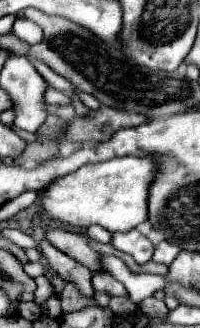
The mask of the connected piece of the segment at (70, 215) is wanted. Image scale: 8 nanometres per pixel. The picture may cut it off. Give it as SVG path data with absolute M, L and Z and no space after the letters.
M125 156L99 164L83 166L41 192L43 214L51 220L59 220L65 226L87 228L99 224L109 232L127 232L147 220L149 186L159 174L159 166L153 156Z

